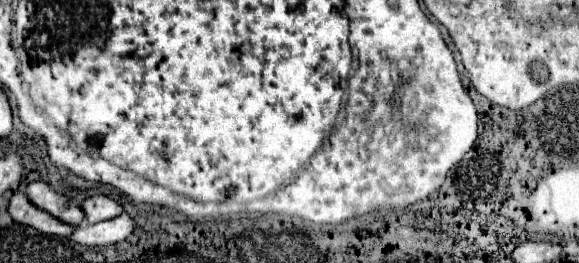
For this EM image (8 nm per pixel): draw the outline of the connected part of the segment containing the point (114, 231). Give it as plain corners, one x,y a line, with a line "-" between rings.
122,212
118,218
112,220
104,220
98,224
88,224
82,222
78,226
78,230
70,236
70,240
76,240
80,244
88,244
88,246
104,246
104,244
116,244
122,242
124,238
128,238
134,230
136,230
136,220

